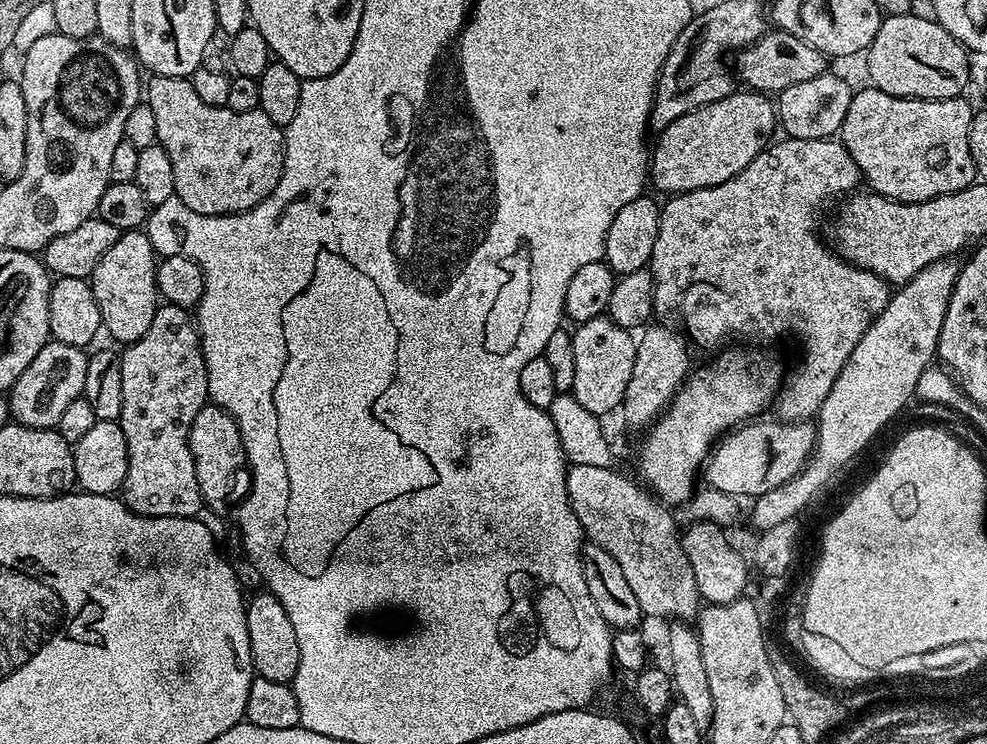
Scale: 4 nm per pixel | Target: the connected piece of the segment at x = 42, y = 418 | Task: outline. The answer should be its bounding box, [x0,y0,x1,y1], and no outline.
[7,339,89,428]

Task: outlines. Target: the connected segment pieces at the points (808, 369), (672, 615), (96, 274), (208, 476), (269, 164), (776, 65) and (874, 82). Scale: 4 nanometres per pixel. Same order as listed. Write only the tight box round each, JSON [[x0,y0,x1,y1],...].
[[650,138,890,421],[566,465,702,622],[90,230,158,346],[188,402,246,512],[146,75,284,216],[734,30,830,94],[866,15,969,100]]

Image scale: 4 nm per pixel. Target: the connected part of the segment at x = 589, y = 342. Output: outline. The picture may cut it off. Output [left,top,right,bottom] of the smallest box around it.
[571,314,636,418]

